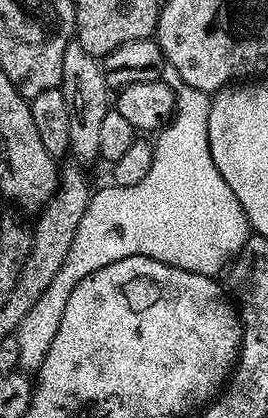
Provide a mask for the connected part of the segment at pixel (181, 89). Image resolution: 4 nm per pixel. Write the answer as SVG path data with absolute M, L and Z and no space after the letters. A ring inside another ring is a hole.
M180 81L174 87L174 117L158 131L154 139L155 156L153 168L149 168L149 176L136 186L116 186L108 184L104 190L96 189L91 195L85 216L81 216L81 224L77 228L77 236L73 236L73 248L62 268L53 278L53 284L45 290L45 296L25 316L19 325L17 337L21 344L19 366L24 371L35 372L42 366L57 332L61 328L61 316L65 316L65 304L69 304L69 296L73 296L73 288L81 284L93 272L113 264L117 260L125 260L129 256L141 255L152 258L170 266L176 266L189 272L204 274L210 278L222 275L229 263L238 254L248 238L252 237L251 221L243 211L233 188L225 182L225 176L217 168L211 155L209 140L209 112L212 95L206 90L198 90Z

